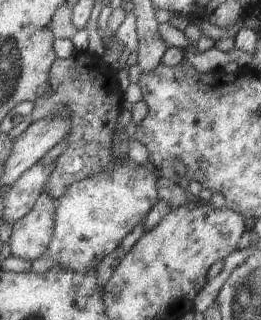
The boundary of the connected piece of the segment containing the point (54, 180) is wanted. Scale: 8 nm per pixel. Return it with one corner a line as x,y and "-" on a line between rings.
76,49
66,59
55,58
49,71
48,83
48,95
40,96
33,103
33,110
29,115
32,122
46,116
57,116
66,105
77,111
77,118
66,135
67,148
55,159
44,189
54,199
58,199
74,182
91,178
113,163
112,134
123,109
121,102
124,94
119,88
117,72
102,57

